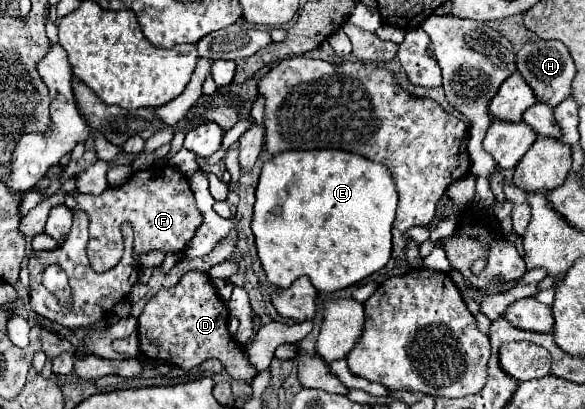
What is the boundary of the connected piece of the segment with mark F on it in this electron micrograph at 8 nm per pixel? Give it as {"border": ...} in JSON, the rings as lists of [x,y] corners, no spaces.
{"border":[[[171,166],[135,172],[121,186],[109,186],[99,196],[77,194],[75,200],[77,208],[83,210],[89,218],[87,258],[97,272],[105,272],[119,262],[123,222],[131,222],[135,226],[135,242],[133,242],[135,256],[151,250],[181,252],[185,250],[185,246],[189,244],[189,240],[195,236],[197,228],[203,222],[203,214],[197,210],[189,180]]]}

